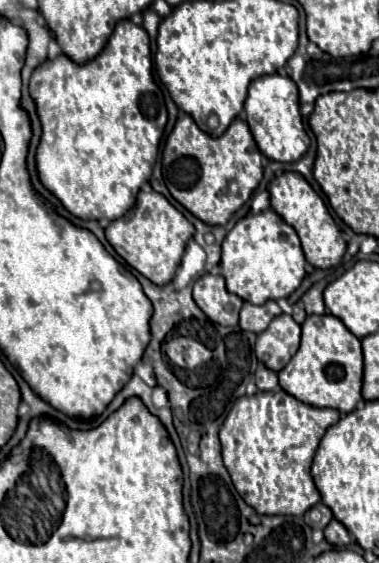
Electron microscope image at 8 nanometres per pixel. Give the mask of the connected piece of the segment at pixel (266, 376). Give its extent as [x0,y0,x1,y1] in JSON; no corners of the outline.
[255,367,277,391]

